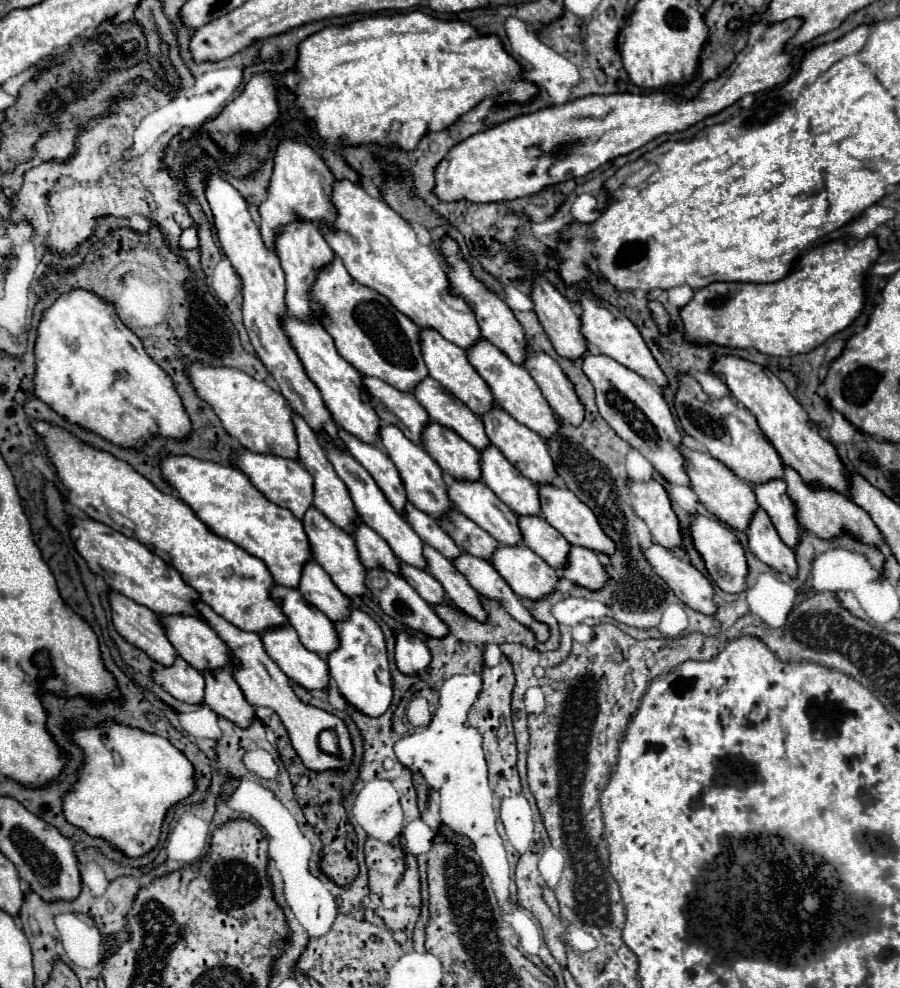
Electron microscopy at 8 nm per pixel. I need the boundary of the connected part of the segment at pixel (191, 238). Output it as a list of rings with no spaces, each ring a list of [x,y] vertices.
[[[192,226],[192,228],[186,228],[184,232],[182,232],[182,236],[180,236],[180,248],[182,250],[194,250],[194,248],[198,248],[198,236],[196,236],[196,228]]]

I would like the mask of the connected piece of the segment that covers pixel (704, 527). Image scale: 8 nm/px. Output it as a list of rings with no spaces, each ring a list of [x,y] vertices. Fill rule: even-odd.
[[[696,516],[690,530],[692,530],[694,546],[702,554],[706,568],[708,568],[712,580],[716,582],[716,586],[722,588],[724,592],[730,592],[730,594],[744,592],[746,590],[748,564],[746,564],[744,548],[738,542],[738,538],[734,536],[734,532],[730,528],[726,528],[722,522],[718,522],[716,518],[704,518],[704,516]]]

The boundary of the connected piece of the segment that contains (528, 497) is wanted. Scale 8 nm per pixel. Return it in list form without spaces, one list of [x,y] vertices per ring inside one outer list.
[[[488,446],[482,454],[482,482],[518,516],[540,516],[538,486],[524,478],[496,446]]]

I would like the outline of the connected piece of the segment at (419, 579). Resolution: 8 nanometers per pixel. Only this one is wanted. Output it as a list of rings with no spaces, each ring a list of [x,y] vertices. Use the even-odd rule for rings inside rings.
[[[402,564],[402,576],[428,604],[448,604],[442,584],[428,572],[408,566],[408,564]]]

